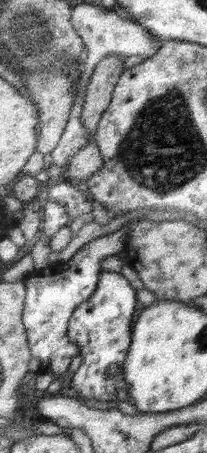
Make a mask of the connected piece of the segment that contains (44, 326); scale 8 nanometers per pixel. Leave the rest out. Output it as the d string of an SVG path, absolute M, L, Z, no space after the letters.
M127 223L120 229L115 230L107 235L102 235L86 243L76 254L69 260L50 263L50 266L31 274L23 279L26 285L26 306L23 308L23 323L27 327L28 344L32 351L32 356L40 358L42 365L38 372L53 372L55 377L66 372L71 359L80 354L79 345L68 338L68 323L76 307L84 304L98 288L101 258L106 256L117 255L124 250L128 240Z

